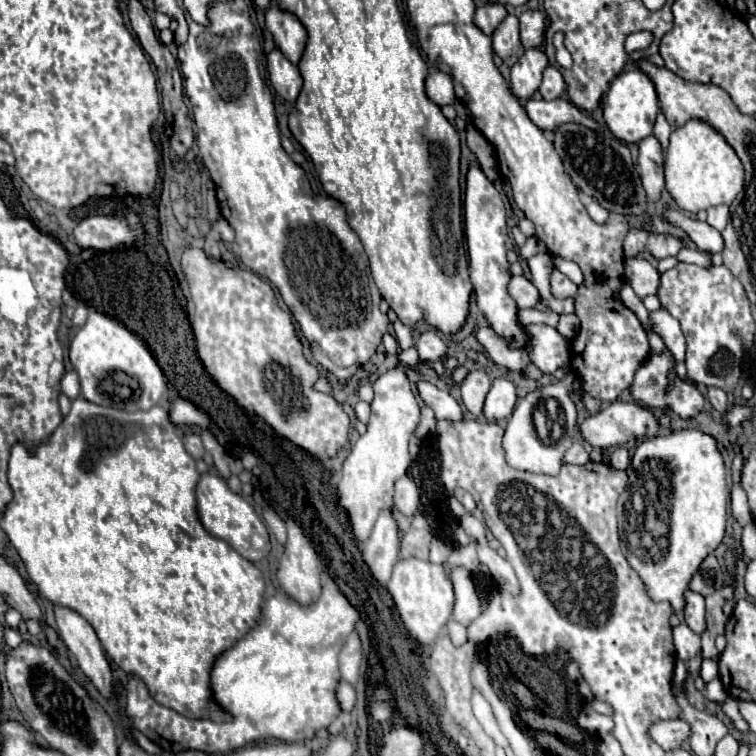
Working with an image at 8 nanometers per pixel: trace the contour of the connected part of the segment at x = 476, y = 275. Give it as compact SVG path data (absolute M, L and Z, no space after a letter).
M472 163L466 173L464 233L466 233L466 243L468 243L470 281L474 285L478 309L486 315L486 321L490 323L490 327L510 343L510 347L514 347L514 349L524 347L528 337L524 333L524 327L518 325L518 319L516 319L518 307L506 291L506 285L510 281L506 253L514 247L514 243L508 235L508 229L506 229L506 209L504 209L504 203L496 191L496 187L486 179L486 175L480 171L480 167L476 163Z

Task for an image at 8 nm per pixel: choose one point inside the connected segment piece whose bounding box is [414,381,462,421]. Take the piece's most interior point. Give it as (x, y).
(446, 407)

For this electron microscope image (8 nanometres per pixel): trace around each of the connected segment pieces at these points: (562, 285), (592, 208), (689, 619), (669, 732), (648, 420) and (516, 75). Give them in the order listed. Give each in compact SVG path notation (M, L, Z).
M554 269L552 279L550 279L550 291L556 299L568 299L568 297L576 295L576 285L566 275L562 275L560 271Z
M592 201L592 203L588 205L588 213L590 213L590 217L592 217L596 223L606 223L606 219L608 219L608 211L602 209L596 201Z
M692 591L686 593L684 619L686 619L686 625L692 631L696 631L698 635L702 635L706 631L706 605L704 605L704 597L702 595L692 593Z
M674 719L674 721L662 721L658 725L652 727L650 737L664 749L676 749L682 747L688 741L688 735L692 735L692 729L688 727L688 723L684 723L684 719Z
M614 401L610 407L602 409L598 415L588 417L580 425L580 431L582 431L582 437L590 441L592 447L608 449L608 447L620 447L628 441L636 441L642 437L656 437L660 433L660 425L650 407L644 407L642 403L636 403L636 401L628 401L628 403Z
M540 47L526 49L510 73L512 93L518 99L530 99L532 93L540 87L542 73L546 67L548 67L548 57Z

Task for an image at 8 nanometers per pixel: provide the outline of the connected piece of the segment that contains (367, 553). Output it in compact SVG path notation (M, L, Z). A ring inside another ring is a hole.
M382 511L376 519L370 539L362 549L362 557L370 567L374 579L384 585L390 579L392 567L398 561L398 523L388 511Z

